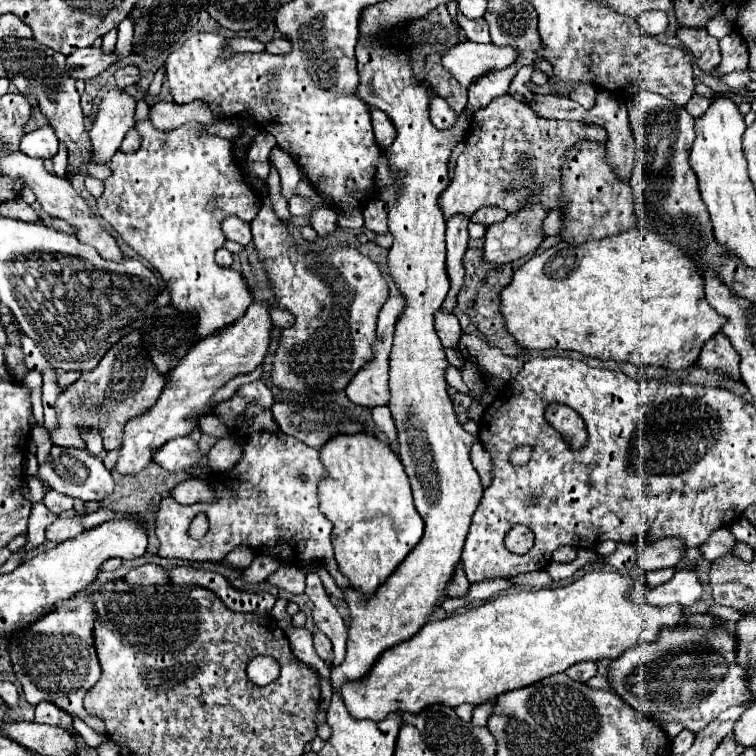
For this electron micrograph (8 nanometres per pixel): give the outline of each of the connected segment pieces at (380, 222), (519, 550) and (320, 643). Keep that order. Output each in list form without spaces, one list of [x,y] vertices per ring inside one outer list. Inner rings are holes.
[[[378,198],[366,202],[364,206],[364,226],[376,234],[386,234],[388,232],[388,210],[386,204]]]
[[[518,524],[518,526],[510,528],[510,532],[504,538],[504,544],[514,554],[526,554],[534,544],[534,534],[530,532],[530,528]]]
[[[316,632],[316,634],[314,634],[314,648],[316,648],[318,656],[320,656],[324,662],[330,662],[330,660],[332,660],[332,656],[334,656],[334,652],[332,652],[332,642],[328,640],[326,634],[322,634],[322,632]]]

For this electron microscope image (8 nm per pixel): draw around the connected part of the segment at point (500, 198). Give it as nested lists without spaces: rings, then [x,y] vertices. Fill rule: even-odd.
[[[510,94],[494,98],[472,116],[470,134],[464,152],[456,160],[454,178],[442,192],[444,216],[454,216],[454,212],[468,212],[468,216],[472,216],[482,206],[500,206],[508,214],[516,214],[530,202],[536,184],[540,186],[538,202],[542,208],[546,212],[558,208],[562,204],[558,196],[562,156],[570,144],[584,138],[606,142],[606,130],[596,124],[586,128],[586,124],[578,122],[540,118],[530,104],[518,102]]]

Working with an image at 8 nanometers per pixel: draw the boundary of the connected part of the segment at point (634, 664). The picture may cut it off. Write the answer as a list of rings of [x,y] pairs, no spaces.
[[[684,626],[674,628],[674,632],[662,632],[654,644],[640,644],[616,658],[608,668],[608,678],[618,696],[636,710],[652,714],[664,722],[680,722],[692,732],[700,732],[726,708],[746,702],[746,680],[742,680],[742,668],[734,664],[734,636],[724,628],[716,628],[708,636],[702,636],[696,628],[692,630]]]

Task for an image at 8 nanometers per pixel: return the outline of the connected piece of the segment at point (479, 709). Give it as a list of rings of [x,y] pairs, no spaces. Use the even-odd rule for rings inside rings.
[[[492,704],[476,706],[476,712],[474,712],[474,716],[472,716],[470,724],[472,724],[472,726],[486,726],[486,720],[488,720],[490,712],[492,712]]]

